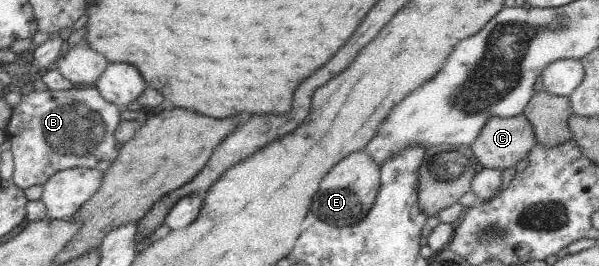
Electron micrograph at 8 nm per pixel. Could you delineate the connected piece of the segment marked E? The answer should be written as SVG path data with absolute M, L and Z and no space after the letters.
M364 150L349 153L326 173L311 197L309 211L318 219L341 227L360 221L375 202L379 190L379 165Z

